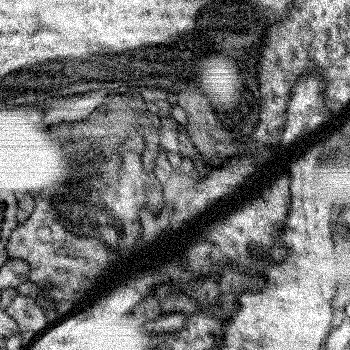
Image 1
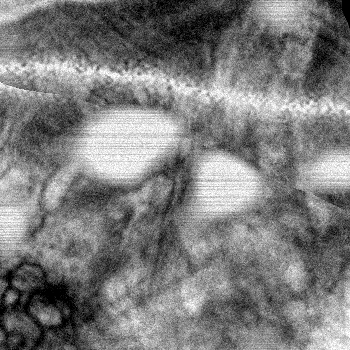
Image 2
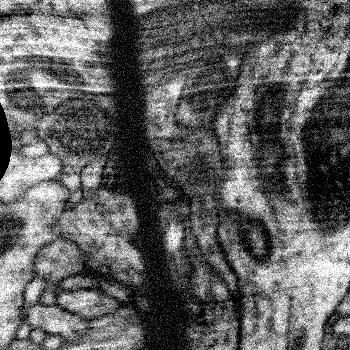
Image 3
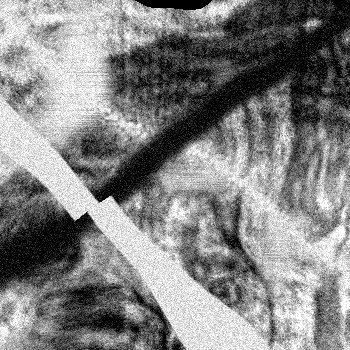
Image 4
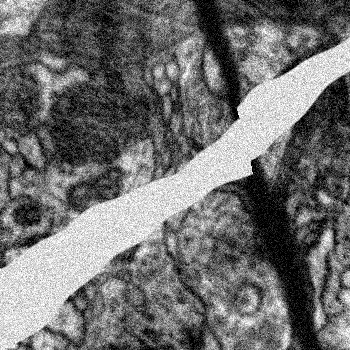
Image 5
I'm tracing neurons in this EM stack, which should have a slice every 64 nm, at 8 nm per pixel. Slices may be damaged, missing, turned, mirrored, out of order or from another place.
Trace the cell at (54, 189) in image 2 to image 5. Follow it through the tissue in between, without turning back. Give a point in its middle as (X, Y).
(30, 146)

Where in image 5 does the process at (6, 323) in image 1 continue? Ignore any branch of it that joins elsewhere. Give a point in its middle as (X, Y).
(48, 345)

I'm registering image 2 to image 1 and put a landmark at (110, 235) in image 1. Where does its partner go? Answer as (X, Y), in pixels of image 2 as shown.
(117, 218)

